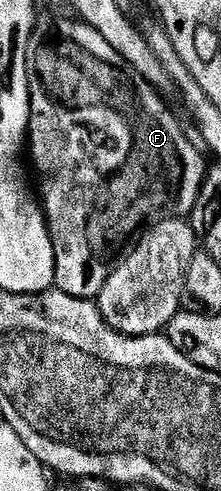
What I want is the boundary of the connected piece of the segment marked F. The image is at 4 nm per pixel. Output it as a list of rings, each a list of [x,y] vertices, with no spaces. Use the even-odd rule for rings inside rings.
[[[59,18],[56,22],[40,21],[36,25],[29,40],[27,49],[27,75],[31,85],[31,119],[27,125],[27,137],[29,139],[29,154],[35,157],[35,170],[39,178],[47,182],[41,193],[41,205],[43,215],[47,218],[49,236],[53,240],[53,252],[55,253],[55,286],[61,292],[65,292],[74,298],[98,299],[101,288],[105,288],[105,280],[113,276],[115,266],[127,257],[128,253],[139,245],[139,241],[151,230],[151,228],[164,221],[168,216],[174,215],[179,202],[184,202],[187,208],[194,206],[199,189],[203,187],[205,173],[204,155],[186,138],[184,123],[175,119],[175,114],[163,103],[164,95],[156,90],[141,77],[97,32],[93,27],[82,20],[70,22],[67,18]]]

